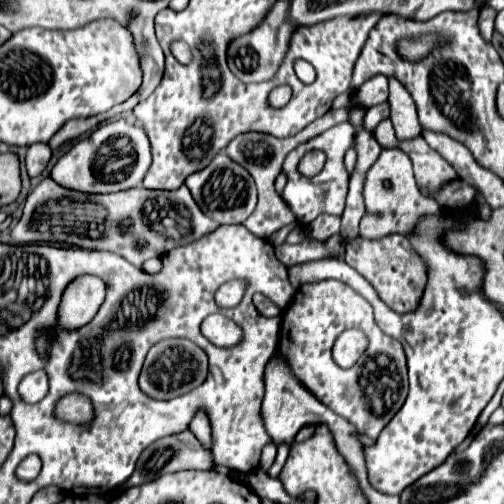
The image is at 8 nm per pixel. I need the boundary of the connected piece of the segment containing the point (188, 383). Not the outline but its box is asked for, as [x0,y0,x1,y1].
[140,338,208,398]

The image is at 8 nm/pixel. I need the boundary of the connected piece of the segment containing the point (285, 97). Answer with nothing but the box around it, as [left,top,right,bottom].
[270,85,292,108]

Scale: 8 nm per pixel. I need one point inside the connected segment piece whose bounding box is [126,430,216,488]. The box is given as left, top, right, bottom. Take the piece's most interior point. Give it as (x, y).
(183, 451)

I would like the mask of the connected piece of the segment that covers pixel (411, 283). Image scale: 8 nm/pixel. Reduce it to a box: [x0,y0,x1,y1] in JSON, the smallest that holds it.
[344,234,426,312]

